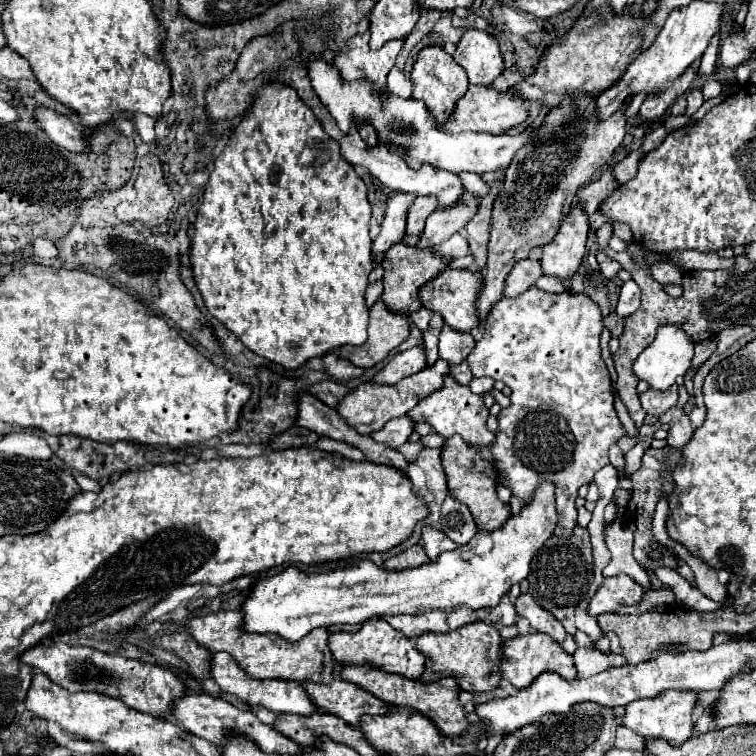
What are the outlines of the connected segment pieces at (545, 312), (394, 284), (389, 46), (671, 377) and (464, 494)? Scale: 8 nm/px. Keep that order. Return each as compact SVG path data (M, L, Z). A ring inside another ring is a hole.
M532 285L514 299L502 297L488 313L484 329L484 337L468 355L470 369L474 377L490 377L492 373L492 379L502 379L512 389L510 407L500 411L500 431L490 445L494 461L498 463L498 479L506 479L510 491L522 497L524 503L530 501L538 483L552 481L556 485L558 505L558 525L554 535L572 535L572 529L576 527L574 499L578 497L578 489L592 483L594 473L610 463L610 445L626 435L614 409L610 373L600 357L598 339L602 333L602 313L584 293L546 293Z
M402 241L392 245L386 255L384 255L384 261L382 261L382 267L384 267L384 293L382 293L382 301L386 305L390 305L390 309L398 311L398 313L404 313L404 315L410 315L412 311L416 311L418 307L422 307L420 303L420 297L418 297L418 291L424 283L428 283L430 279L434 279L440 271L444 271L448 267L448 259L442 259L442 257L436 257L434 251L430 247L410 247L410 245L404 245Z
M370 31L358 33L346 41L346 45L336 53L334 63L346 81L350 79L370 79L376 89L386 89L386 75L396 63L396 55L404 41L390 41L382 49L372 51L368 47Z
M668 323L668 325L660 325L656 339L640 353L640 357L634 363L634 373L648 381L652 389L666 389L672 387L678 375L686 375L686 371L690 369L690 359L694 355L694 341L688 337L688 333L676 325L676 323Z
M454 435L446 441L446 445L442 449L442 467L448 477L450 495L454 495L458 501L468 505L478 529L496 531L506 523L506 519L512 515L512 509L508 503L500 501L496 495L496 471L490 461L482 459L474 451L474 447L470 447L462 437Z

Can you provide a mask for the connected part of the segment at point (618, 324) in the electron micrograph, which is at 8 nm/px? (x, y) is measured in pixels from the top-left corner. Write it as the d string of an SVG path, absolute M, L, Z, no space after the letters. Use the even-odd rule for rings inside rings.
M612 311L608 317L604 317L604 327L610 331L612 337L620 337L620 333L622 333L622 317L618 317Z

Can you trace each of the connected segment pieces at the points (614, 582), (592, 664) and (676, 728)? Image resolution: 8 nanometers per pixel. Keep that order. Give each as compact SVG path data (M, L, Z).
M616 575L616 577L606 577L602 587L596 591L588 605L590 615L600 615L600 613L612 613L620 605L636 605L640 603L644 595L644 589L628 575Z
M576 649L574 663L578 669L578 677L588 677L588 675L596 675L611 666L625 665L626 660L621 655L604 655L598 649Z
M666 691L662 699L640 699L626 707L622 725L644 739L666 739L672 747L680 747L694 735L692 709L698 705L698 691Z

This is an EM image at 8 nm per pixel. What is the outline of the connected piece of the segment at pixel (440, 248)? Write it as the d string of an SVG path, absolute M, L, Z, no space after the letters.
M456 233L448 241L436 245L436 253L442 255L442 257L452 257L452 259L464 257L468 253L468 241L466 241L466 237Z

